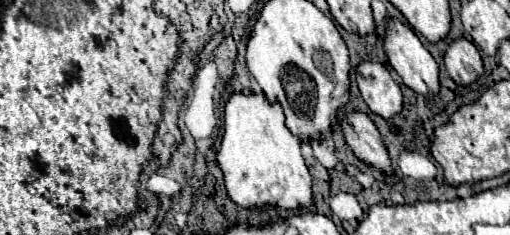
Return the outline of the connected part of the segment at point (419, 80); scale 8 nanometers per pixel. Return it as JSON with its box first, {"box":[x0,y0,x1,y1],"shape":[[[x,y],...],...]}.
{"box":[384,18,438,94],"shape":[[[398,18],[386,20],[386,34],[384,34],[384,52],[388,56],[390,66],[398,72],[402,82],[412,88],[418,94],[438,94],[438,64],[432,58],[432,54],[424,48],[420,38],[414,34],[414,30],[406,24],[402,24]]]}

